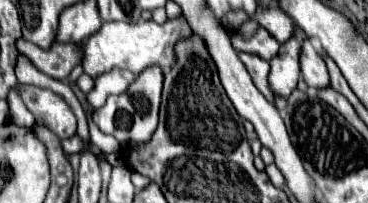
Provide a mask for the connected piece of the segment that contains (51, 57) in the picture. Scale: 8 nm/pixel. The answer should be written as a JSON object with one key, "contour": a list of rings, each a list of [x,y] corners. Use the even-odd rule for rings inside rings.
{"contour":[[[17,39],[19,53],[27,55],[31,63],[53,79],[67,79],[75,65],[83,59],[83,49],[79,43],[55,43],[51,49],[41,49],[25,39]]]}

